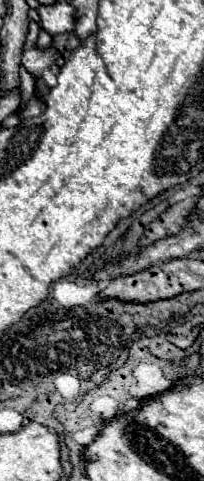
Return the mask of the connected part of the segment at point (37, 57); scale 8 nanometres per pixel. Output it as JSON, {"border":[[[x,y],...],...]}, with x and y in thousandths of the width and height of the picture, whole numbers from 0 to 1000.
{"border":[[[181,96],[152,104],[113,108],[113,137],[132,141],[132,150],[201,158],[201,150],[270,125],[270,112],[250,104],[191,104]]]}

